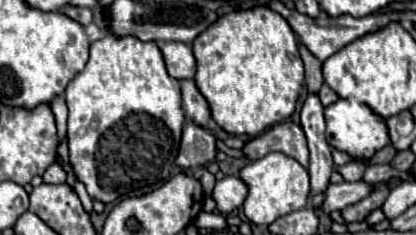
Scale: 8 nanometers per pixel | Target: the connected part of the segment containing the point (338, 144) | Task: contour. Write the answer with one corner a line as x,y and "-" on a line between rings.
338,99
336,103
324,109
324,117
326,117
326,139
330,147
348,153
352,159
370,159
376,151
390,145
386,121
378,113
374,113
368,105
356,99

